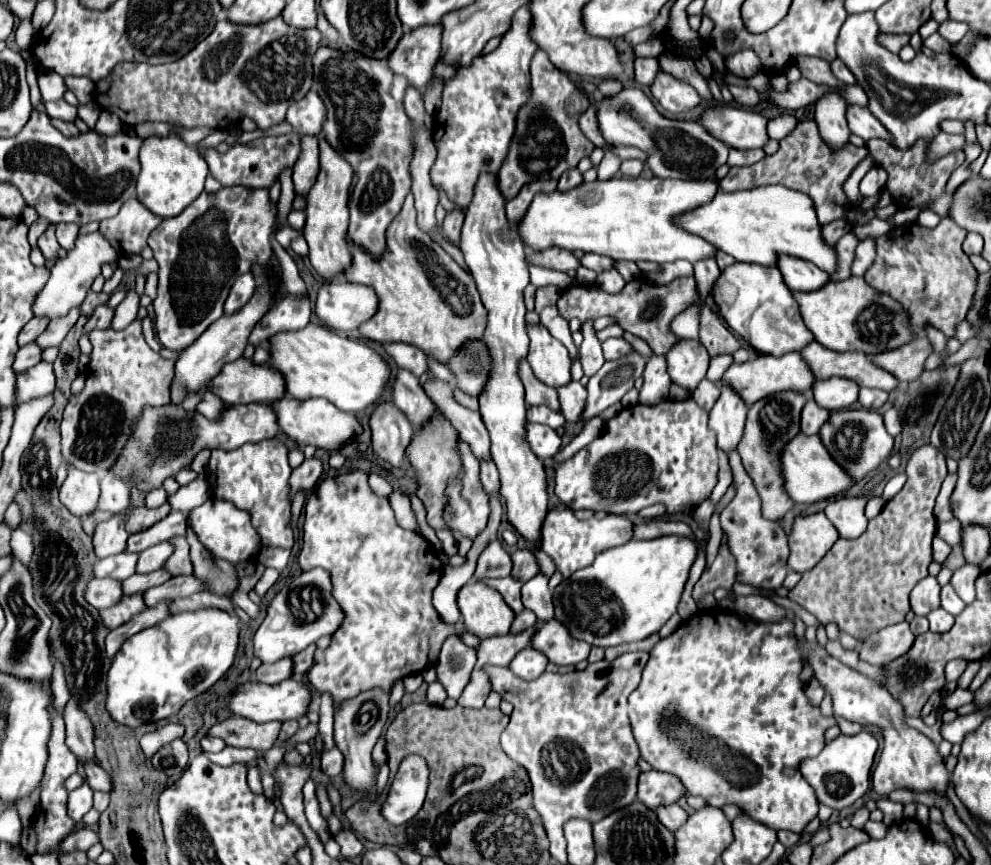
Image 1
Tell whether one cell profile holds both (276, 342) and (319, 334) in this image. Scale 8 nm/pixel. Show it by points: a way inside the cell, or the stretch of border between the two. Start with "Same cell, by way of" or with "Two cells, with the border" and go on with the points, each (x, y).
Same cell, by way of (297, 335)

